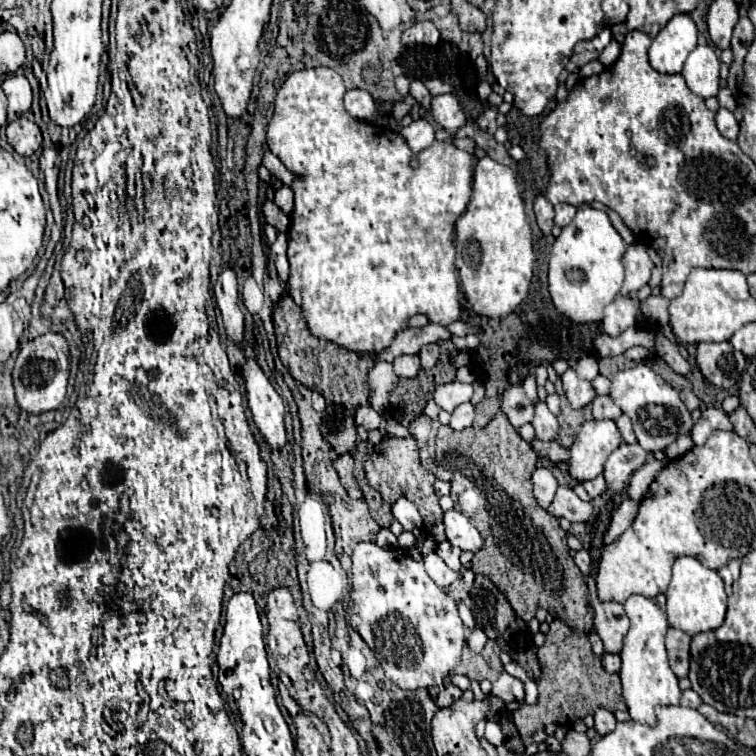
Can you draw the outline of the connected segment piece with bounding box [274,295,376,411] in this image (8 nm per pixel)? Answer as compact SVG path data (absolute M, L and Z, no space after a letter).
M284 295L274 309L274 329L278 339L278 355L290 375L302 383L304 387L318 391L326 401L344 405L348 409L358 409L362 405L370 405L370 387L368 387L368 371L376 363L374 353L354 353L342 349L330 341L320 341L314 337L302 317L300 307L292 301L290 295Z

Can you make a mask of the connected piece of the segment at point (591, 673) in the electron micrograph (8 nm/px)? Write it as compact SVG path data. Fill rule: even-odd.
M554 619L550 623L546 643L538 649L538 661L542 667L542 679L538 681L540 699L536 705L524 703L522 709L514 711L514 723L522 737L532 737L550 723L572 725L576 719L584 719L598 707L608 711L626 709L618 673L606 673L598 657L594 657L588 637L574 633L564 621Z

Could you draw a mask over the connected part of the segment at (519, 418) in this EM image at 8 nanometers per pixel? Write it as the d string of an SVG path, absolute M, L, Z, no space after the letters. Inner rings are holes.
M514 385L508 387L502 395L502 411L506 413L508 421L518 429L524 423L530 423L534 417L534 407L528 401L528 397L524 395L522 385Z

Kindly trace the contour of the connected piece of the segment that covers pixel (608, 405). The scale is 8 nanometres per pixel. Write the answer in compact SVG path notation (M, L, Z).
M596 397L592 401L594 419L612 419L616 421L622 415L622 409L610 397Z

